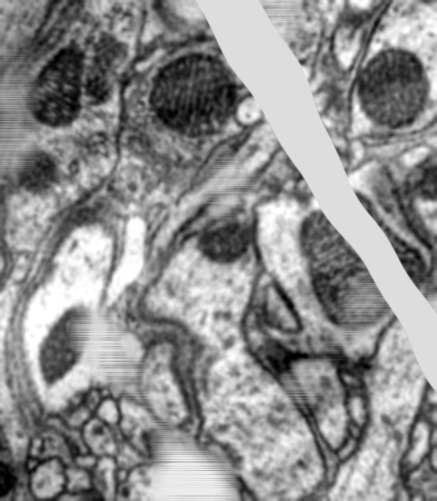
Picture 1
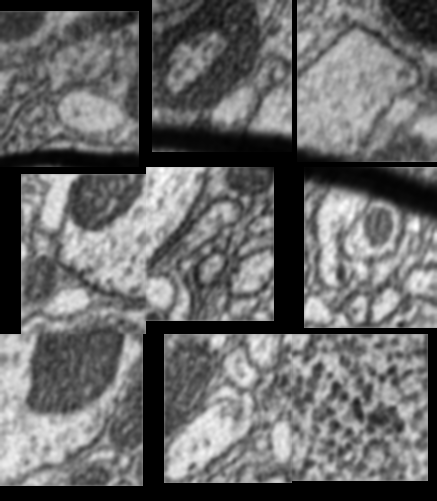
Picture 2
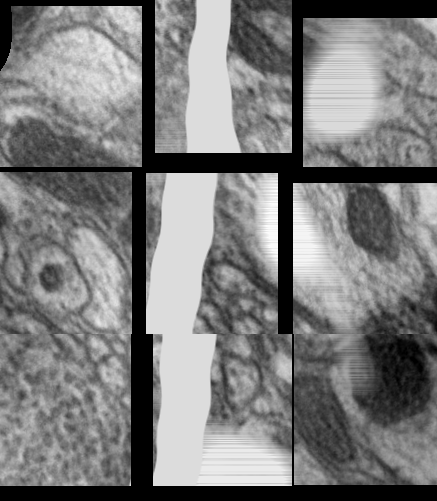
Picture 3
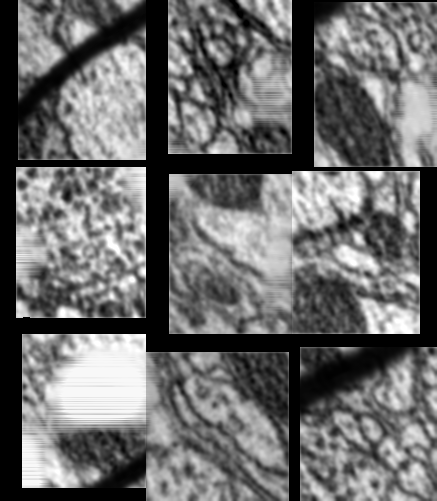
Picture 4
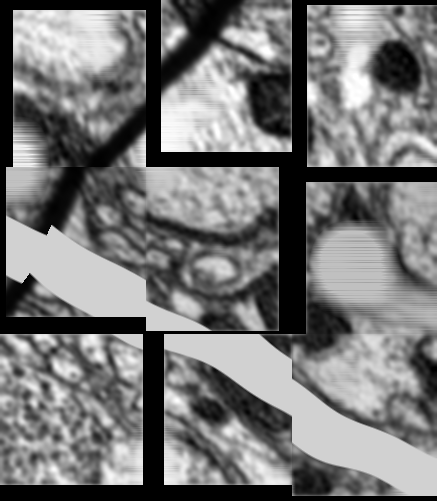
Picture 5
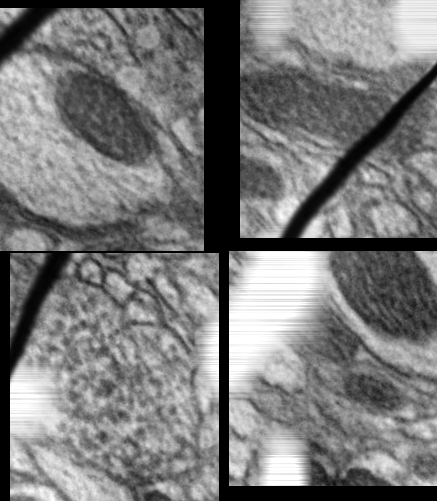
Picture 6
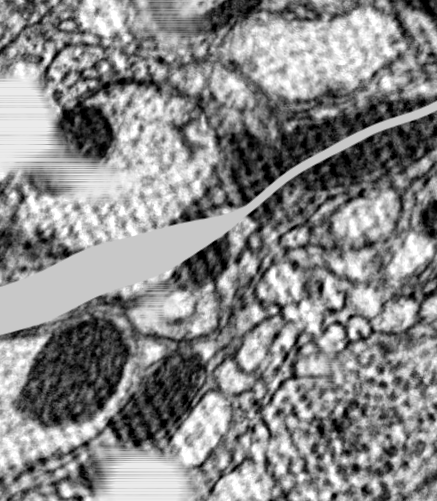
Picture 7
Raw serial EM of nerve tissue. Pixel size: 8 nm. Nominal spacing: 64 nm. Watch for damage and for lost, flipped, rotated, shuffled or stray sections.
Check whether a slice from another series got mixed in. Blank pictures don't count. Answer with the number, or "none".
1

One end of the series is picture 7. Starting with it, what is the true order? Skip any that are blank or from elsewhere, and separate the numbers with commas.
7, 6, 2, 4, 3, 5

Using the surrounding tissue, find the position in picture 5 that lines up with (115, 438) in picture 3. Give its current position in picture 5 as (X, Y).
(82, 421)

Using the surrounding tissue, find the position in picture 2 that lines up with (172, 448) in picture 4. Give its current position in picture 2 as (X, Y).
(269, 467)

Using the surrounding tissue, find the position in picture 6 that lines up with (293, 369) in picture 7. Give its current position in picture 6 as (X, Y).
(160, 316)

